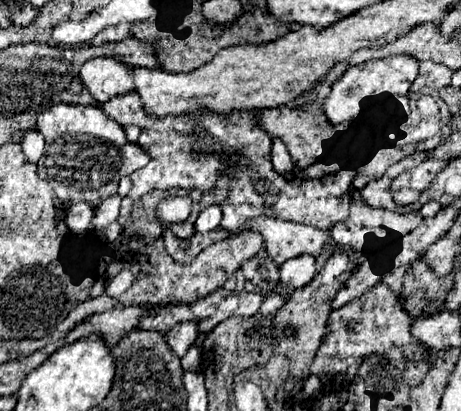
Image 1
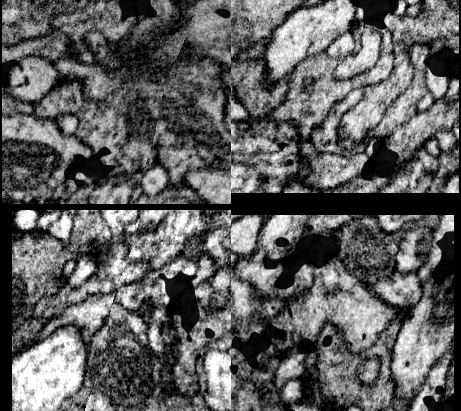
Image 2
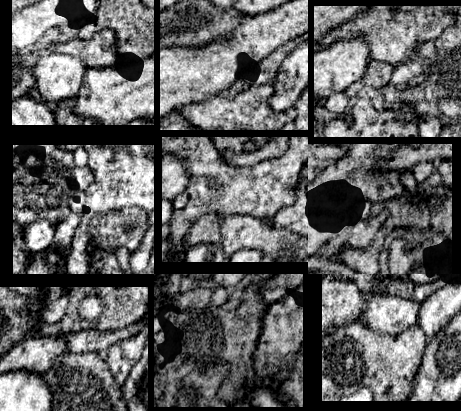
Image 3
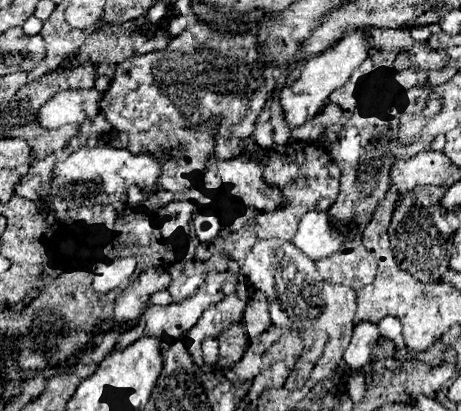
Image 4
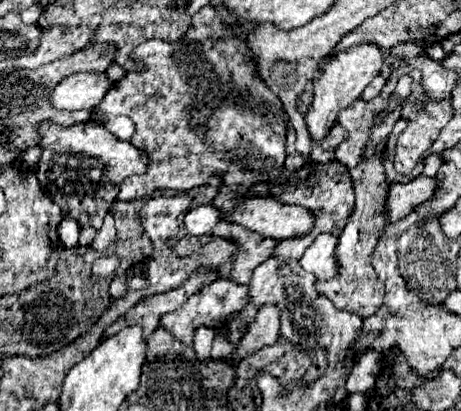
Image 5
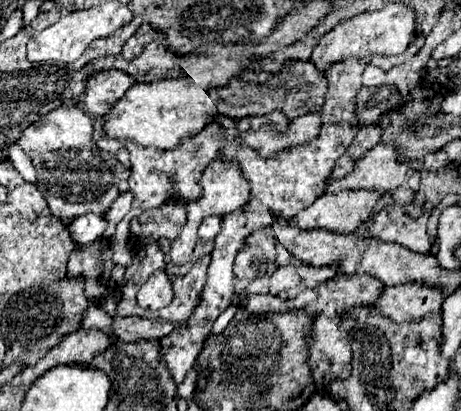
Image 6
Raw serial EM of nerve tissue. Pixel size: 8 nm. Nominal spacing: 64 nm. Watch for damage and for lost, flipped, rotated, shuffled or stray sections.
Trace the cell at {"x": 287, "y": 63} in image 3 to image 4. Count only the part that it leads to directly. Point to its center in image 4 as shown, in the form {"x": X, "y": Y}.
{"x": 325, "y": 73}

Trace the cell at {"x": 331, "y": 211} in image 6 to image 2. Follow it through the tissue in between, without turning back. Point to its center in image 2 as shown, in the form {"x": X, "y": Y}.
{"x": 326, "y": 172}

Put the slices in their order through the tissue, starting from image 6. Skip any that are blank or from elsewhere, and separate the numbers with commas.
6, 3, 1, 2, 5, 4

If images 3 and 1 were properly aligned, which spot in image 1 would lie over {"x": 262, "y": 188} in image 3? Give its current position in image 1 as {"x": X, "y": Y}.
{"x": 315, "y": 199}

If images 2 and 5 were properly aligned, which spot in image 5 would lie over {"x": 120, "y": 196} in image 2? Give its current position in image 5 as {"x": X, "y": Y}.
{"x": 172, "y": 213}

